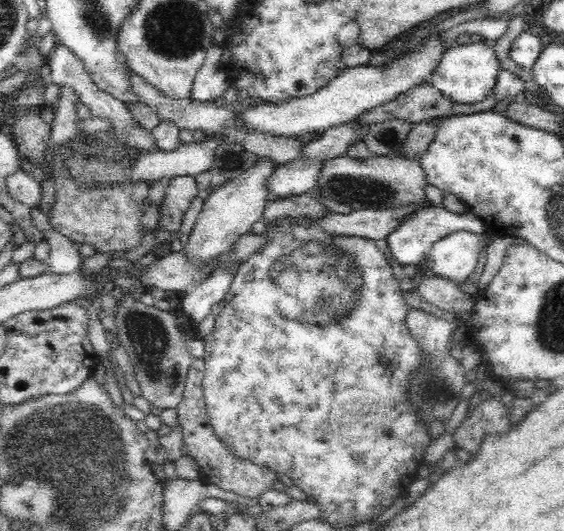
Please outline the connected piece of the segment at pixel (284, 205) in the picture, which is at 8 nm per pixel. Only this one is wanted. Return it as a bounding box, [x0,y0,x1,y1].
[262,193,330,225]

